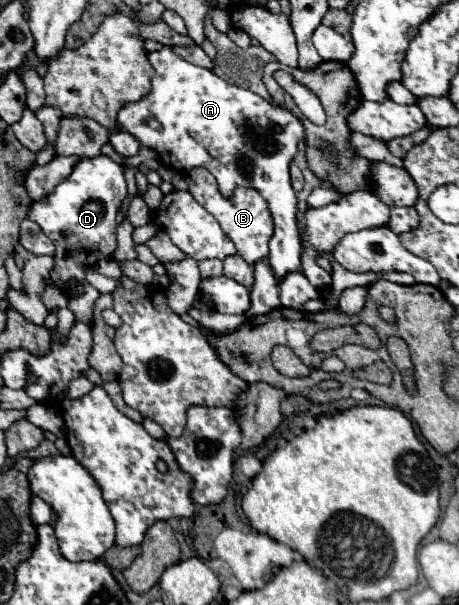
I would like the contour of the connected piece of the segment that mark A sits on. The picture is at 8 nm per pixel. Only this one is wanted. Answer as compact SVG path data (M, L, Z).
M164 46L162 50L148 54L148 58L156 70L152 78L152 90L140 102L126 104L118 112L118 124L126 132L130 132L142 146L152 148L160 156L164 166L172 166L174 170L184 172L196 166L204 166L206 170L210 170L218 180L220 194L226 198L232 198L232 192L238 186L256 188L268 202L268 208L274 218L274 234L270 238L270 266L274 268L278 280L282 280L286 272L298 272L302 242L296 226L298 200L290 184L288 166L298 150L298 142L304 138L302 122L282 106L276 106L246 88L228 84L226 80L218 78L212 70L182 60L170 46Z

